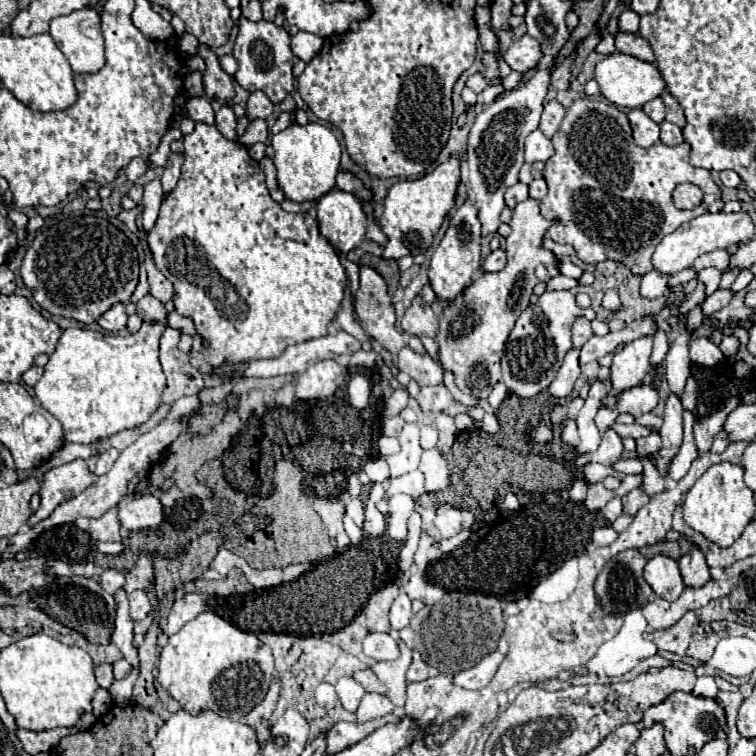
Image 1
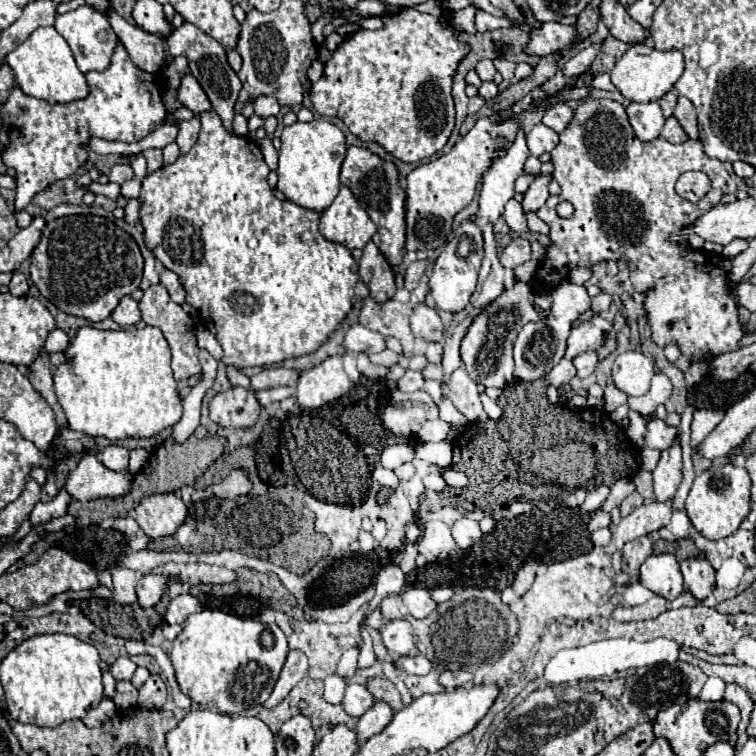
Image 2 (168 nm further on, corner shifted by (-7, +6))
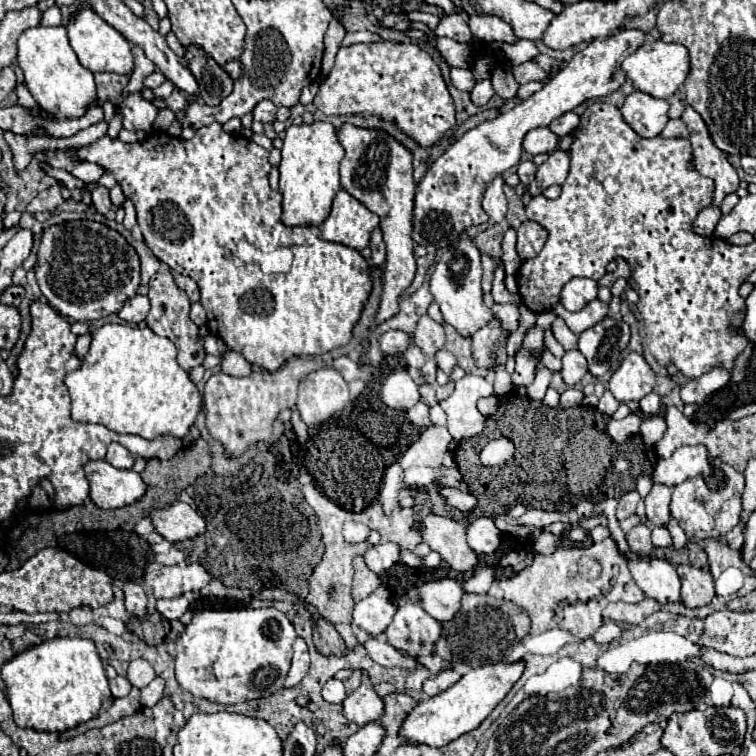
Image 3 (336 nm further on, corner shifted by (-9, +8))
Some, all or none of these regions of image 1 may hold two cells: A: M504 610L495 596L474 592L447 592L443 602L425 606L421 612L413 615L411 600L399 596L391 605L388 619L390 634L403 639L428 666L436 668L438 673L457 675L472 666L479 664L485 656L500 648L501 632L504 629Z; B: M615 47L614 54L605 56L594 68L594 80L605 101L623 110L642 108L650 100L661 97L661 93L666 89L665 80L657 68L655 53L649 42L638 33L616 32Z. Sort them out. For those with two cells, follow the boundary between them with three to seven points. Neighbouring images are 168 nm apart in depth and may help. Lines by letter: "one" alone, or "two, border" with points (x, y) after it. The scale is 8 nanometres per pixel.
A: two, border (414, 615), (406, 625), (397, 635)
B: two, border (616, 51), (628, 53), (655, 64)

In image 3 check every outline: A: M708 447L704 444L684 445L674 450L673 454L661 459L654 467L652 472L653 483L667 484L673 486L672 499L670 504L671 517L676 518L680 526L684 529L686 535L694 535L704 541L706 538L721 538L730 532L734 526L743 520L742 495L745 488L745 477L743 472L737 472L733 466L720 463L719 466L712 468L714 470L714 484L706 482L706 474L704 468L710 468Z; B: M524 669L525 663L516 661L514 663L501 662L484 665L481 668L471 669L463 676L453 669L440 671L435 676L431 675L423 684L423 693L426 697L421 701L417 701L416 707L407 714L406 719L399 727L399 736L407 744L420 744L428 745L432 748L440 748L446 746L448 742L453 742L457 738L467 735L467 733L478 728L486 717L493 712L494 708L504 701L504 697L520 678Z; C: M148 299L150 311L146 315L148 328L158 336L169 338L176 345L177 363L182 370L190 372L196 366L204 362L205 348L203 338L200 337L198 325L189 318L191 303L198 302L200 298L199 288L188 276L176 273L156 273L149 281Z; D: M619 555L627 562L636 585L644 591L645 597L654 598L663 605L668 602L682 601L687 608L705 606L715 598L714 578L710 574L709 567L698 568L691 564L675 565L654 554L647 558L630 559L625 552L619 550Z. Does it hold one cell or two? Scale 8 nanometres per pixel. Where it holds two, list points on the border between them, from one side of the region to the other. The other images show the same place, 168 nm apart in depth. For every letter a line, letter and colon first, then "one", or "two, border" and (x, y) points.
A: two, border (704, 474), (688, 477), (673, 487)
B: two, border (462, 677), (442, 691), (426, 697)
C: two, border (173, 276), (176, 285), (191, 302)
D: two, border (676, 565), (675, 572), (680, 580), (681, 600)

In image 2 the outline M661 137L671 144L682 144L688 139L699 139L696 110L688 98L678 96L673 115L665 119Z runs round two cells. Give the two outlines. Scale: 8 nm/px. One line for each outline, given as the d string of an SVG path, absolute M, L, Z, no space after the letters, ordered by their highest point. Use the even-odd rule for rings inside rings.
M682 95L678 96L677 106L673 115L680 122L689 139L699 139L697 115L692 102Z
M674 115L665 119L661 137L664 137L665 140L671 142L671 144L682 144L682 142L686 142L686 140L689 139L682 126L680 126L680 122L678 122Z

